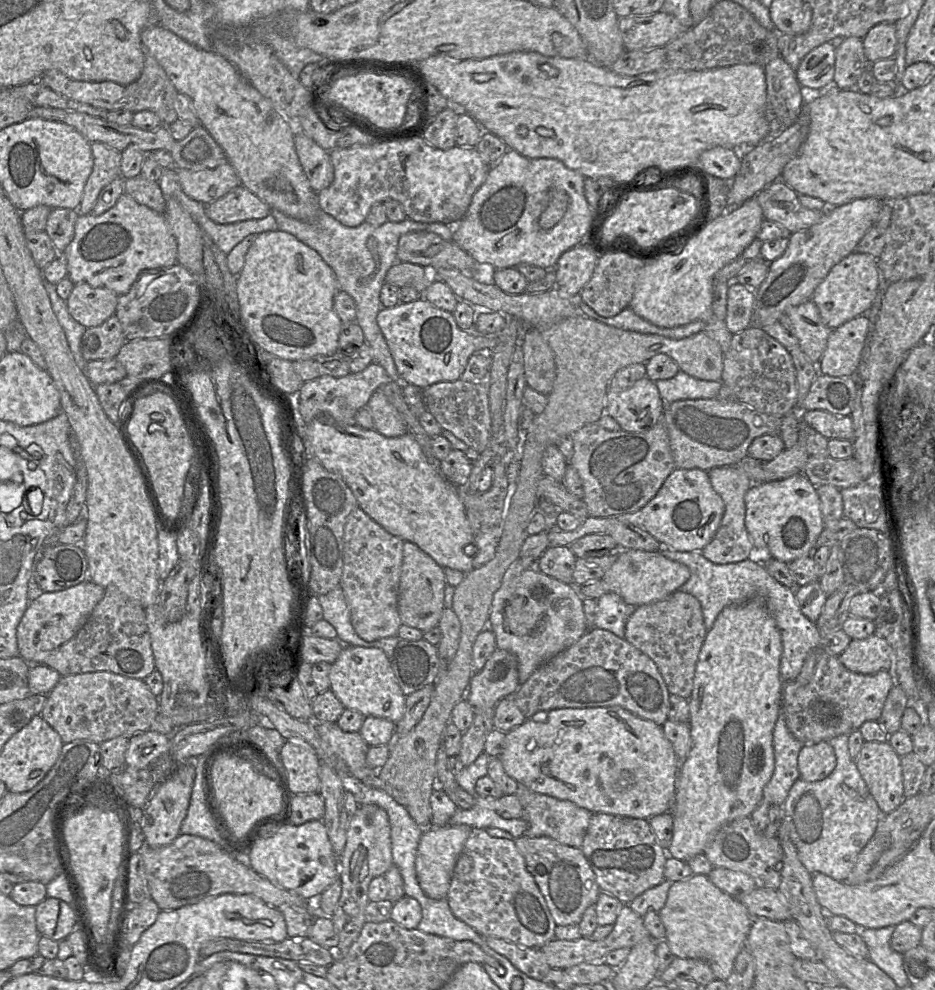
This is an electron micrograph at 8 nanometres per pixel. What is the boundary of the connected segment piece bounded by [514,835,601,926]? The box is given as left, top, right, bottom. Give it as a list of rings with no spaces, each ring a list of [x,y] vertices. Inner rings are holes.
[[[522,835],[514,840],[517,849],[525,859],[527,870],[533,876],[543,895],[551,916],[557,926],[579,924],[584,911],[595,905],[601,892],[581,848],[561,844],[547,837]]]

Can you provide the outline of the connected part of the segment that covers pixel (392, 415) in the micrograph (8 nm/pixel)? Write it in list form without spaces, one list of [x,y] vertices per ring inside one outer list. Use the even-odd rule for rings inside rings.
[[[380,390],[372,394],[367,407],[372,414],[373,429],[378,433],[385,437],[399,437],[407,433],[401,414]]]

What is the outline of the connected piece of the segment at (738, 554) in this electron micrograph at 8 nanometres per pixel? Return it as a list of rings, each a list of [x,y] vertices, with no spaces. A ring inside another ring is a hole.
[[[735,465],[719,466],[708,471],[713,489],[723,499],[725,510],[712,541],[702,549],[702,555],[716,564],[740,562],[748,558],[753,543],[745,524],[745,494],[752,486],[749,476]]]

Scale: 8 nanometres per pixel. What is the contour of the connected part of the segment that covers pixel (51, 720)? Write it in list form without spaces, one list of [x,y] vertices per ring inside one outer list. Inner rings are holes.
[[[98,671],[62,676],[47,694],[40,715],[60,735],[63,744],[77,739],[100,744],[115,737],[130,738],[136,732],[150,730],[152,721],[158,713],[159,699],[150,691],[144,680]]]

